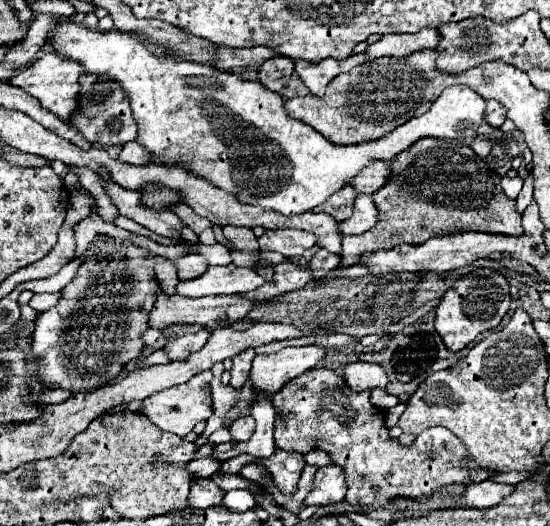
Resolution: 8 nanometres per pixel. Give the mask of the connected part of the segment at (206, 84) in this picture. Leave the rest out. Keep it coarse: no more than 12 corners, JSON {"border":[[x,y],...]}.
{"border":[[75,21],[49,43],[131,99],[137,143],[245,205],[299,215],[369,161],[469,139],[453,85],[333,145],[255,79]]}

